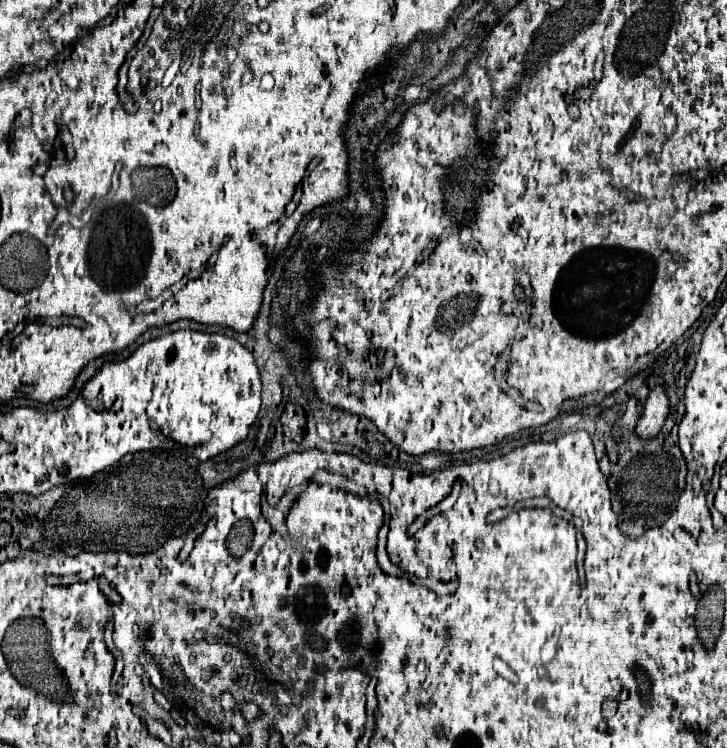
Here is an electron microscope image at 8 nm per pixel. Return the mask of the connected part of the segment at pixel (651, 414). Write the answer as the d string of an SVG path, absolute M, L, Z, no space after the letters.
M657 386L657 388L653 388L651 396L647 398L645 410L637 422L637 434L643 440L655 438L659 434L659 430L663 428L667 414L669 414L669 398L665 394L665 388Z

